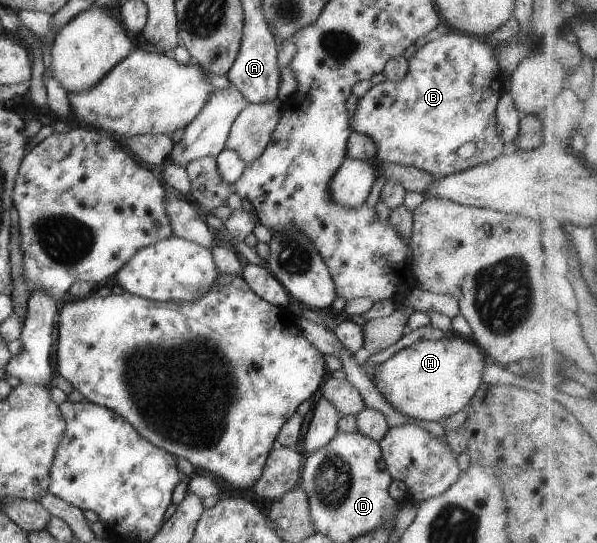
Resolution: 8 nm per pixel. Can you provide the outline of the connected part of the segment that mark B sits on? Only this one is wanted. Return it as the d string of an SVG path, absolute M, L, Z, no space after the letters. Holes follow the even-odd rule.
M447 33L420 45L408 59L408 71L400 81L384 80L370 86L358 99L355 112L349 117L349 128L372 139L376 146L375 157L380 162L412 166L436 178L494 159L505 152L505 145L500 141L495 124L495 107L502 94L504 79L494 57L492 44L488 40L477 41L468 35ZM463 143L474 143L476 146L474 154L466 160L455 153Z

